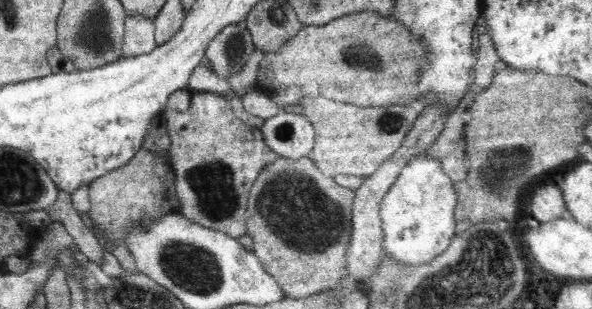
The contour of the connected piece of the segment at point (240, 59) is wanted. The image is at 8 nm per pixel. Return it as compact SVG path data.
M244 23L224 27L216 38L208 44L205 56L210 60L210 69L218 77L228 80L238 75L248 63L255 45Z

